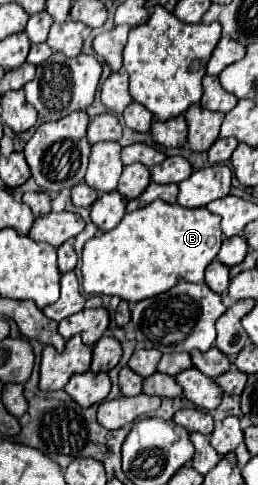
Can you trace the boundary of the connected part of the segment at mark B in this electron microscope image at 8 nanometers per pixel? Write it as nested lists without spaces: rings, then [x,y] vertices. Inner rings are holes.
[[[154,201],[142,209],[126,213],[118,227],[90,239],[82,253],[82,287],[88,295],[118,295],[130,303],[138,303],[148,297],[156,297],[178,283],[182,277],[188,283],[204,283],[204,269],[218,255],[222,243],[220,217],[206,207],[186,209],[170,205],[166,201]]]

